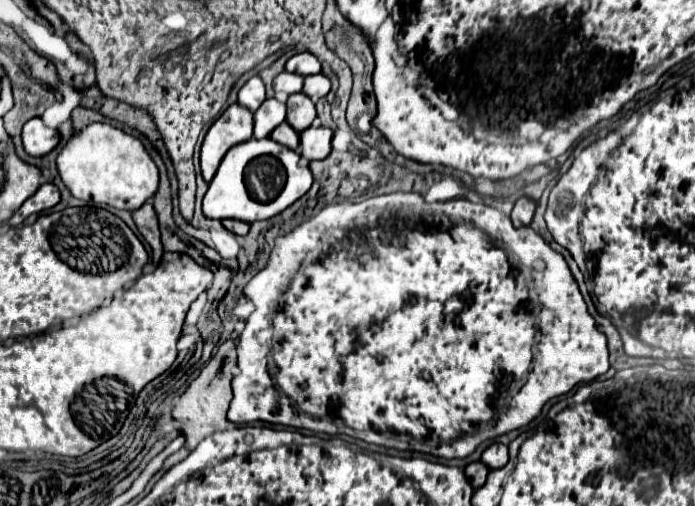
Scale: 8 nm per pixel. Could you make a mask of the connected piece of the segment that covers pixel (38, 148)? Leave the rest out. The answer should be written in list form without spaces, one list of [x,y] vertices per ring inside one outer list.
[[[31,118],[29,122],[25,122],[21,138],[23,138],[23,148],[29,156],[45,156],[59,142],[59,134],[47,128],[41,122],[41,118]]]

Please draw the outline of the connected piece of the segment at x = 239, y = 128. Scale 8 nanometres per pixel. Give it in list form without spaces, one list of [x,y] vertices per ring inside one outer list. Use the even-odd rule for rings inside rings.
[[[231,104],[209,128],[203,146],[201,146],[201,170],[203,178],[211,182],[215,176],[221,158],[227,154],[227,150],[235,144],[241,144],[253,136],[253,112]]]

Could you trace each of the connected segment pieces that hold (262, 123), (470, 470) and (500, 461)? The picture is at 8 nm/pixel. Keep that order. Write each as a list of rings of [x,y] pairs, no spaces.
[[[267,98],[255,112],[255,138],[267,138],[281,122],[285,122],[285,104]]]
[[[471,462],[465,468],[465,476],[473,488],[481,488],[487,480],[487,474],[489,474],[489,468],[483,466],[483,462]]]
[[[493,442],[481,456],[481,460],[489,466],[489,468],[503,468],[509,460],[507,456],[507,446],[505,444],[499,444],[499,442]]]

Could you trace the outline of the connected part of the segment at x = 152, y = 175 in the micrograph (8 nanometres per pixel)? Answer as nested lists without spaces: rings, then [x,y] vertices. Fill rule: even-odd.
[[[93,122],[67,140],[57,156],[57,170],[75,198],[103,202],[123,210],[137,210],[155,194],[159,184],[157,166],[141,140],[103,122]]]

